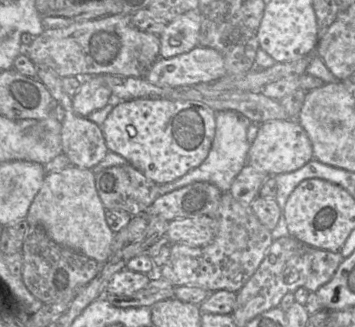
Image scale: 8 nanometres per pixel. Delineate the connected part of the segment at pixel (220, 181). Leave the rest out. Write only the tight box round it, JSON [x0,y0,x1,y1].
[158,111,251,196]

